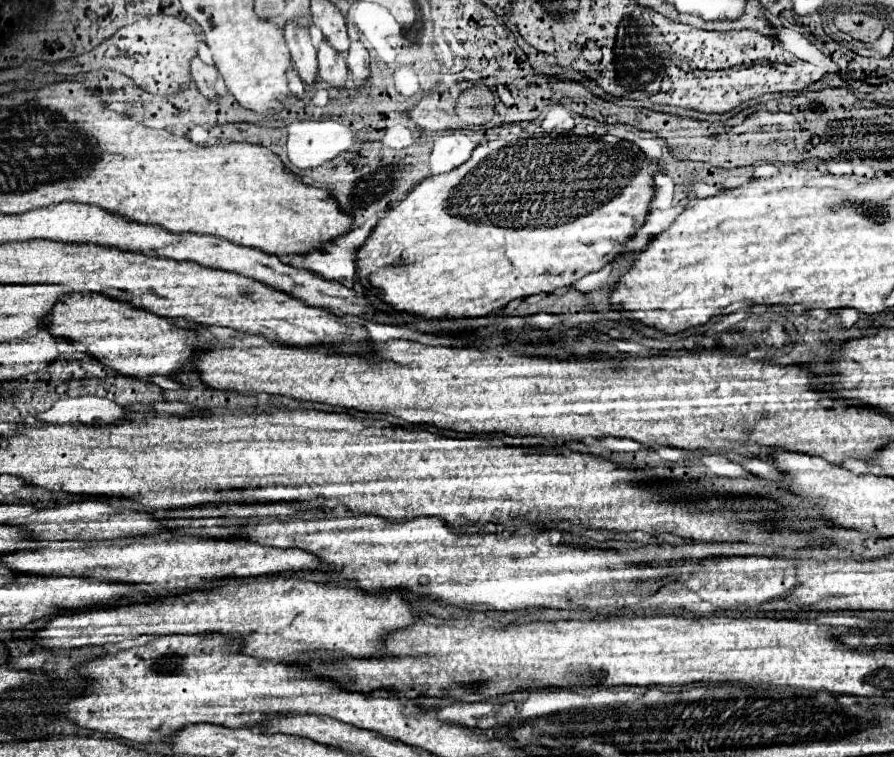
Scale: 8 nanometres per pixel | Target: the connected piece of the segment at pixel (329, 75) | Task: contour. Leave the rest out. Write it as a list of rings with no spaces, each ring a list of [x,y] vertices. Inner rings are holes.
[[[327,38],[319,44],[319,78],[329,82],[333,88],[345,88],[347,86],[347,62],[345,54],[337,52]]]

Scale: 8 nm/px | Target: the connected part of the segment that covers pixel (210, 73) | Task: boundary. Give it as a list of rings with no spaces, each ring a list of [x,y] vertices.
[[[195,56],[195,58],[191,58],[191,76],[197,82],[199,90],[203,92],[203,96],[207,96],[207,98],[215,96],[215,90],[213,90],[213,84],[215,84],[215,78],[217,78],[215,66],[209,66],[201,58]]]

